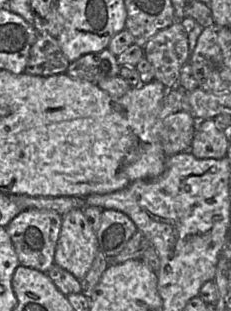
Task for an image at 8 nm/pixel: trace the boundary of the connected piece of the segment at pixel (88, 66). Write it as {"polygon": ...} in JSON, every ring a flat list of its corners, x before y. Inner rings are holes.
{"polygon":[[108,49,88,53,69,63,67,74,75,79,95,83,119,75,121,65,117,57]]}

